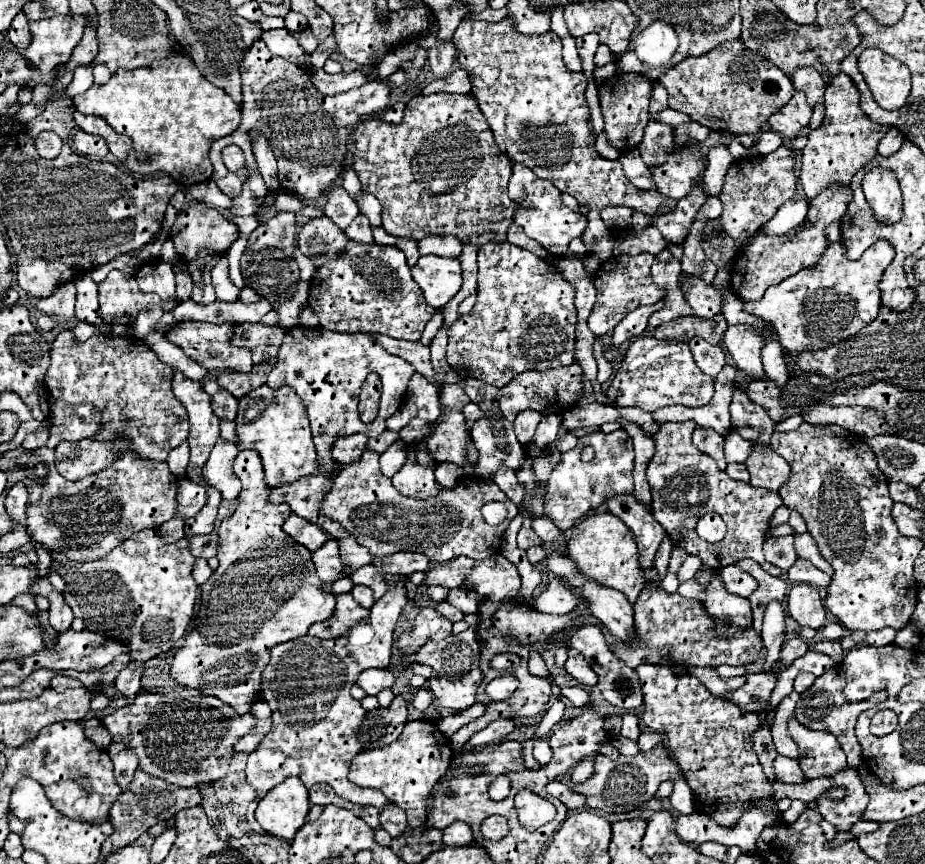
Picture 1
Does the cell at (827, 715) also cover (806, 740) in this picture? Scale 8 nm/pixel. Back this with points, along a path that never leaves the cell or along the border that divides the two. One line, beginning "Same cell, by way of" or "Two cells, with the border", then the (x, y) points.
Two cells, with the border (794, 718), (803, 727), (807, 727), (807, 729), (828, 731), (830, 734), (833, 734), (834, 738), (838, 739), (841, 749), (845, 752), (848, 767)

